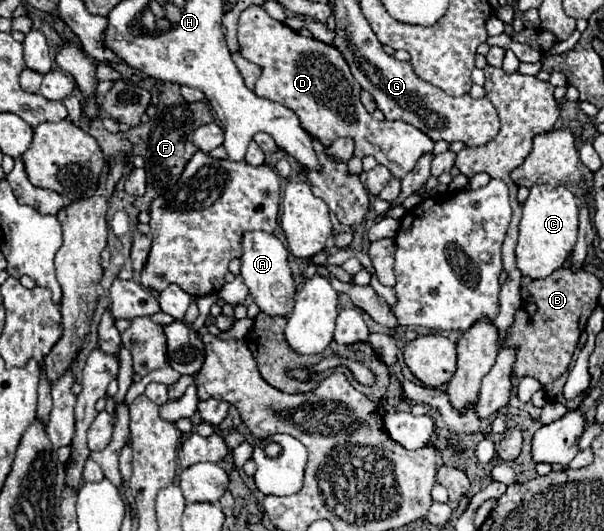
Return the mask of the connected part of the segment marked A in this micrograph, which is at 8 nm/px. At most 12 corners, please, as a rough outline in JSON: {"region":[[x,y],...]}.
{"region":[[270,232],[242,236],[240,276],[264,314],[288,316],[296,284]]}

